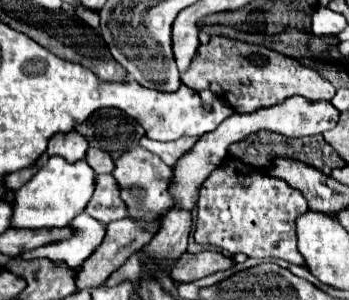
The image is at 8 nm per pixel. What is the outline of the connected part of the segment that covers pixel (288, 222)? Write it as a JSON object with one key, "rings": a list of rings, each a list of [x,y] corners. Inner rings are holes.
{"rings":[[[227,157],[203,183],[195,241],[201,245],[217,245],[229,253],[247,253],[249,257],[285,259],[289,263],[303,265],[303,257],[297,251],[295,219],[307,211],[305,197],[283,179],[261,173],[239,159]]]}

